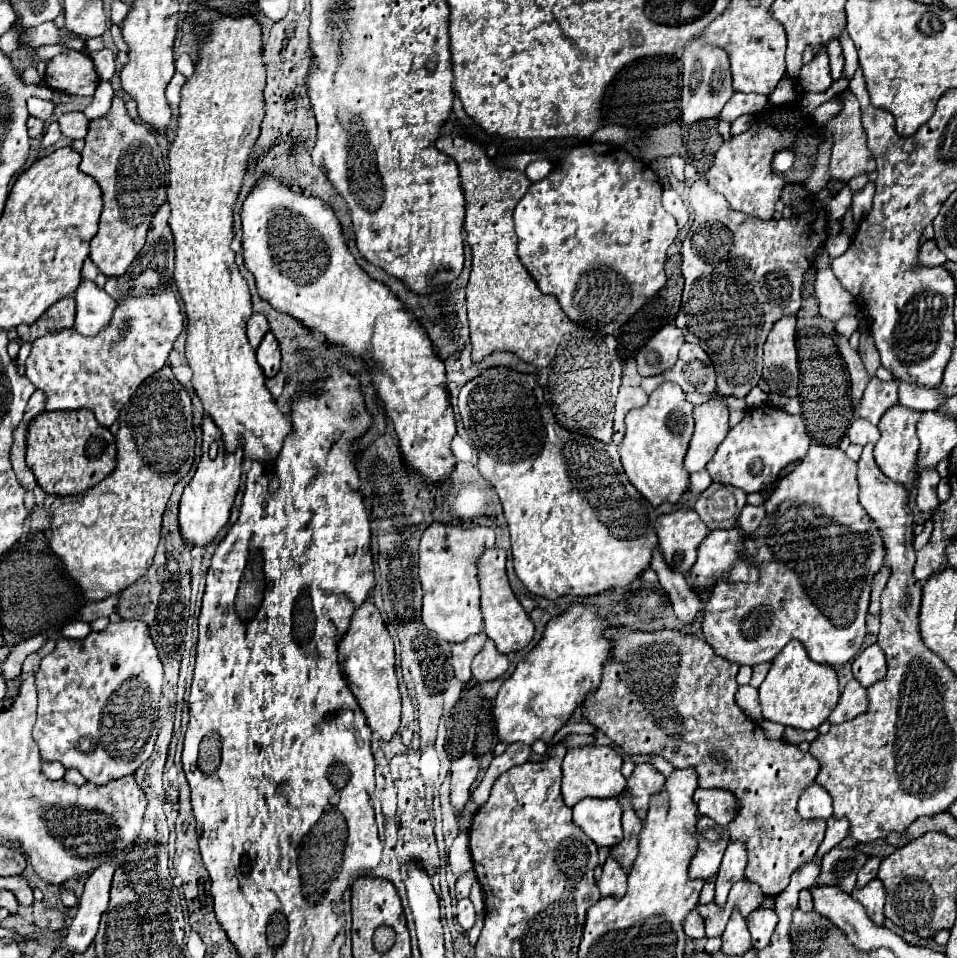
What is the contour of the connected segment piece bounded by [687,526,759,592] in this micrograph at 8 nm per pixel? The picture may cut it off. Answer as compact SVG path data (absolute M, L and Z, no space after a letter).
M735 526L731 530L715 530L711 534L707 534L707 538L703 540L703 544L699 546L697 552L697 562L693 564L693 570L687 572L689 584L695 592L707 588L707 582L715 584L717 580L729 576L727 580L731 582L757 582L759 580L759 570L755 566L747 566L745 558L739 556L739 550L745 546L745 536L741 534L741 530Z

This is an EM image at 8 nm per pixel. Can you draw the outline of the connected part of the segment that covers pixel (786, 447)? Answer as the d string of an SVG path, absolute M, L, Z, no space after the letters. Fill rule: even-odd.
M765 404L761 408L747 410L745 418L729 430L715 456L709 460L707 470L713 482L737 486L747 494L761 492L777 480L779 472L787 464L801 460L807 454L809 444L811 438L805 432L801 416L791 416L771 404Z

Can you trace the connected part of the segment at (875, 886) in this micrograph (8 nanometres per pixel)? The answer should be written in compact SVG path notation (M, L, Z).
M871 880L865 888L855 888L851 897L857 902L863 904L867 916L877 924L877 926L885 926L885 914L883 914L883 906L885 906L885 890L883 884L879 880Z

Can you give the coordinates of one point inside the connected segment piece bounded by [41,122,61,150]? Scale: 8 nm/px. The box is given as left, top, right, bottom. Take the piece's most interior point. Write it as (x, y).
(52, 135)

